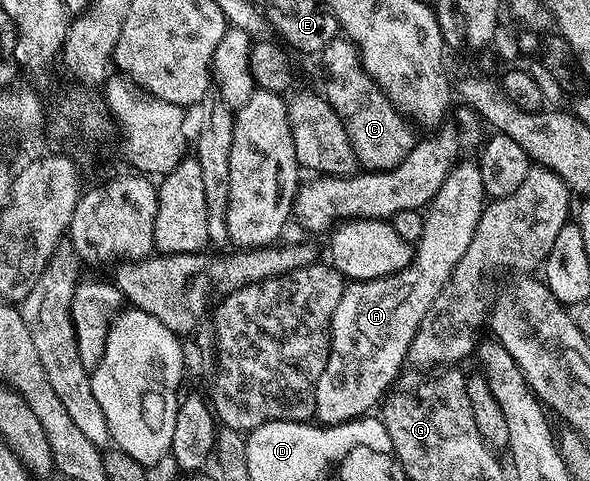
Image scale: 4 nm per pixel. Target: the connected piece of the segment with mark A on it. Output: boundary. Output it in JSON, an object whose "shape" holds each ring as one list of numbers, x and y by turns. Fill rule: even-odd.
{"shape":[[459,163,444,180,440,192,431,200,424,210,424,236,414,246,414,256,410,263,400,272,389,274,383,278,373,278,367,282,351,281,343,285,340,304,336,304,336,312,330,325,330,355,324,372,320,372,320,380,316,384,317,421,327,426,338,426,342,422,351,422,354,418,369,415,370,410,381,403,384,395,395,385,394,377,398,374,402,362,407,361,412,344,412,336,420,328,420,320,432,308,432,300,440,296,440,288,452,276,452,268,460,264,460,256,464,256,468,244,472,244,472,232,476,232,476,224,482,215,484,195,482,193,482,177,477,164]]}

